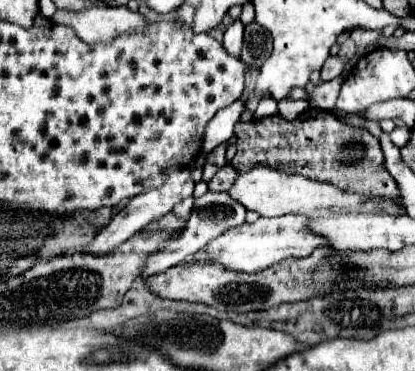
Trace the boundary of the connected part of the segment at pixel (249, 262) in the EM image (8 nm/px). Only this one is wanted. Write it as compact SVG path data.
M283 215L275 219L259 217L255 223L243 223L227 229L219 237L211 239L205 247L207 261L221 263L225 269L241 273L259 273L287 257L307 257L315 247L327 245L321 237L313 235L307 227L307 219L301 215Z

